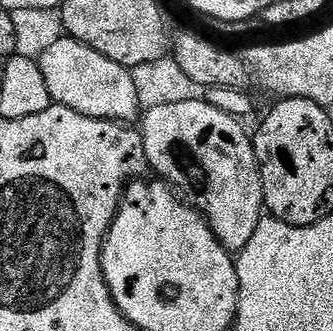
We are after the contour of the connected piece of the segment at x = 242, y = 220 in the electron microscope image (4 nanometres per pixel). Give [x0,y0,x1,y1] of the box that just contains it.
[140,98,264,254]

